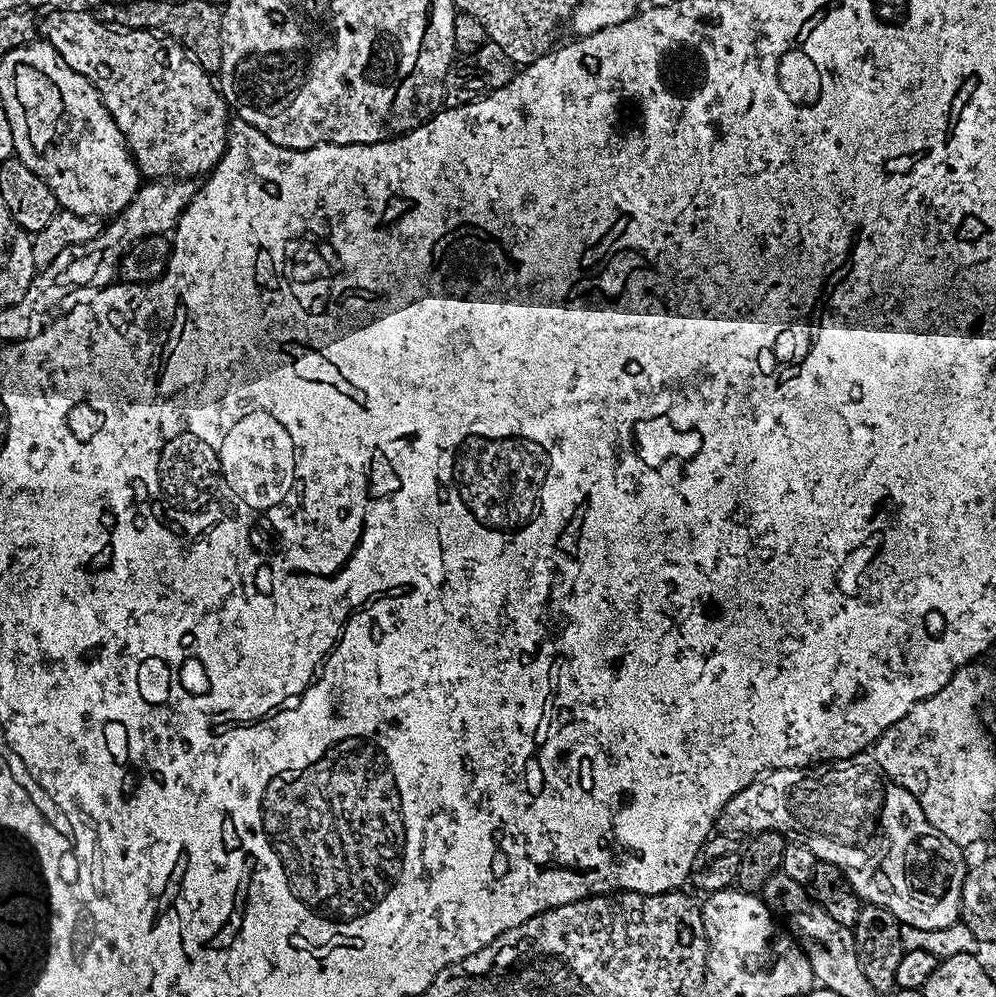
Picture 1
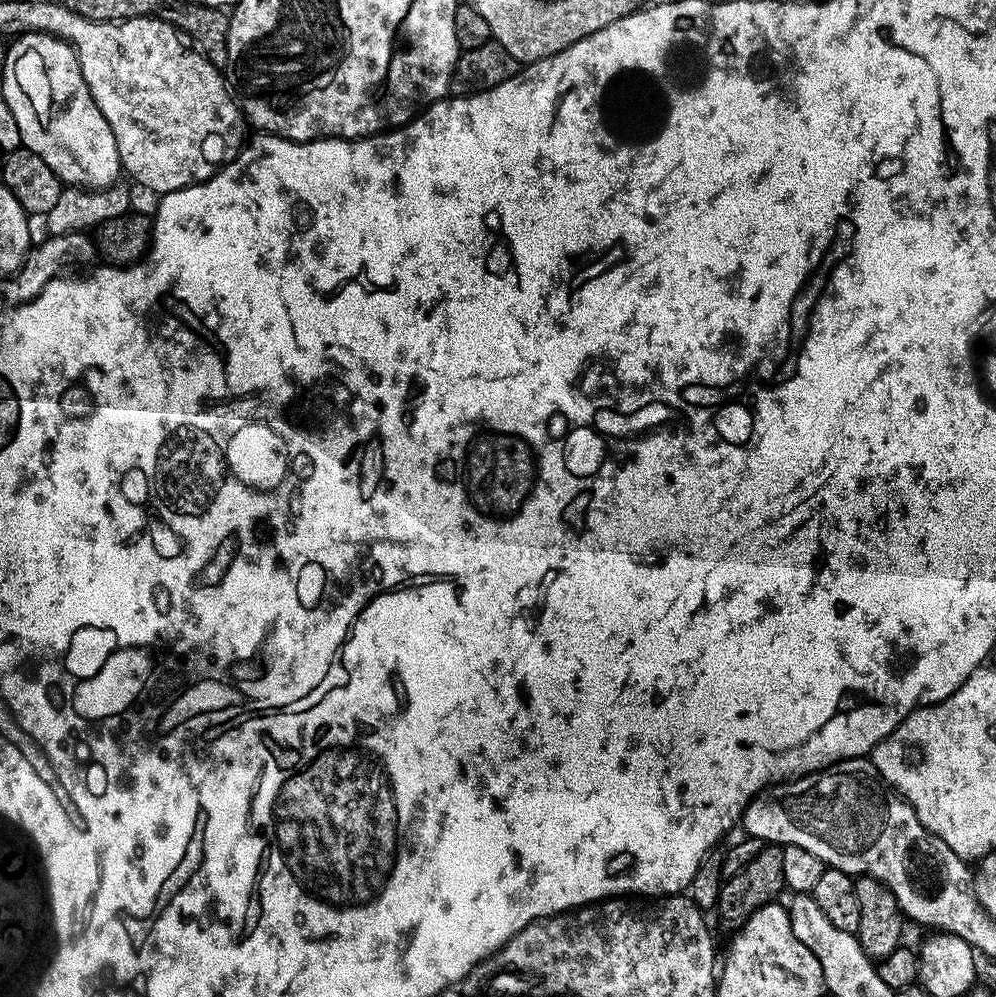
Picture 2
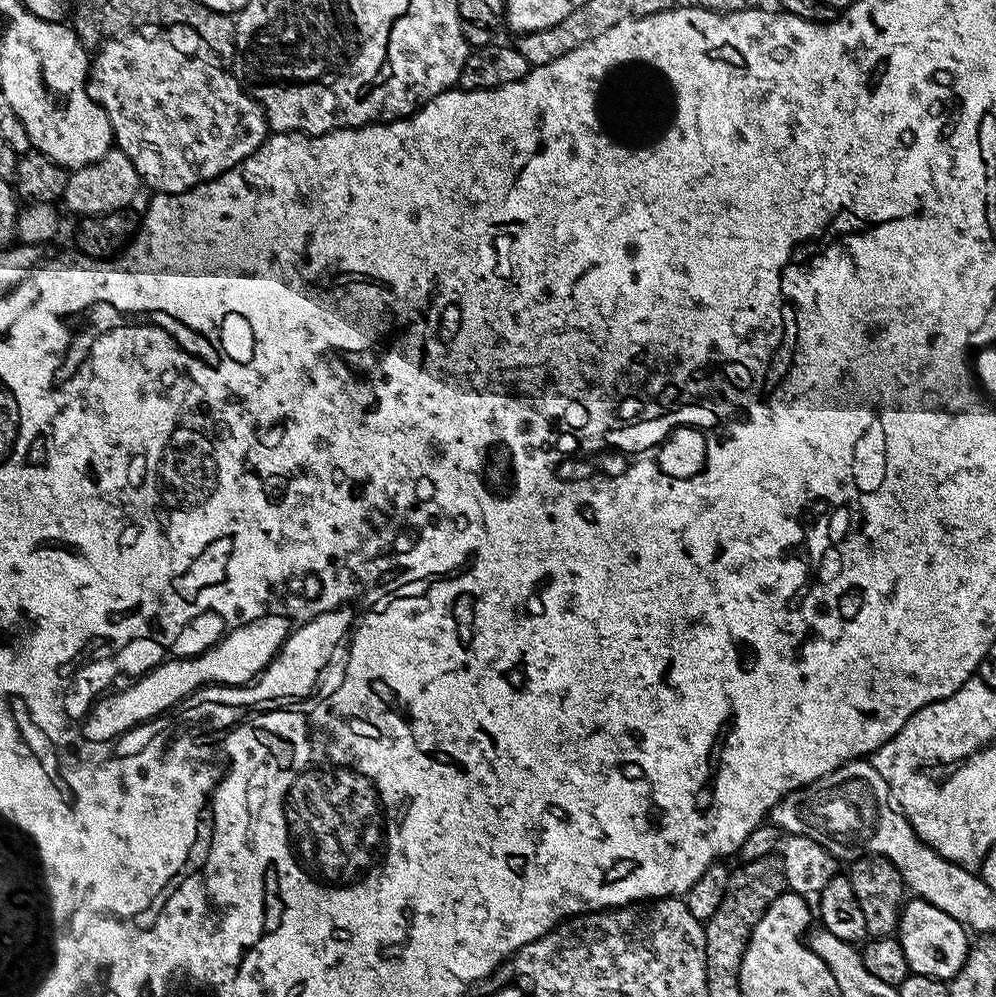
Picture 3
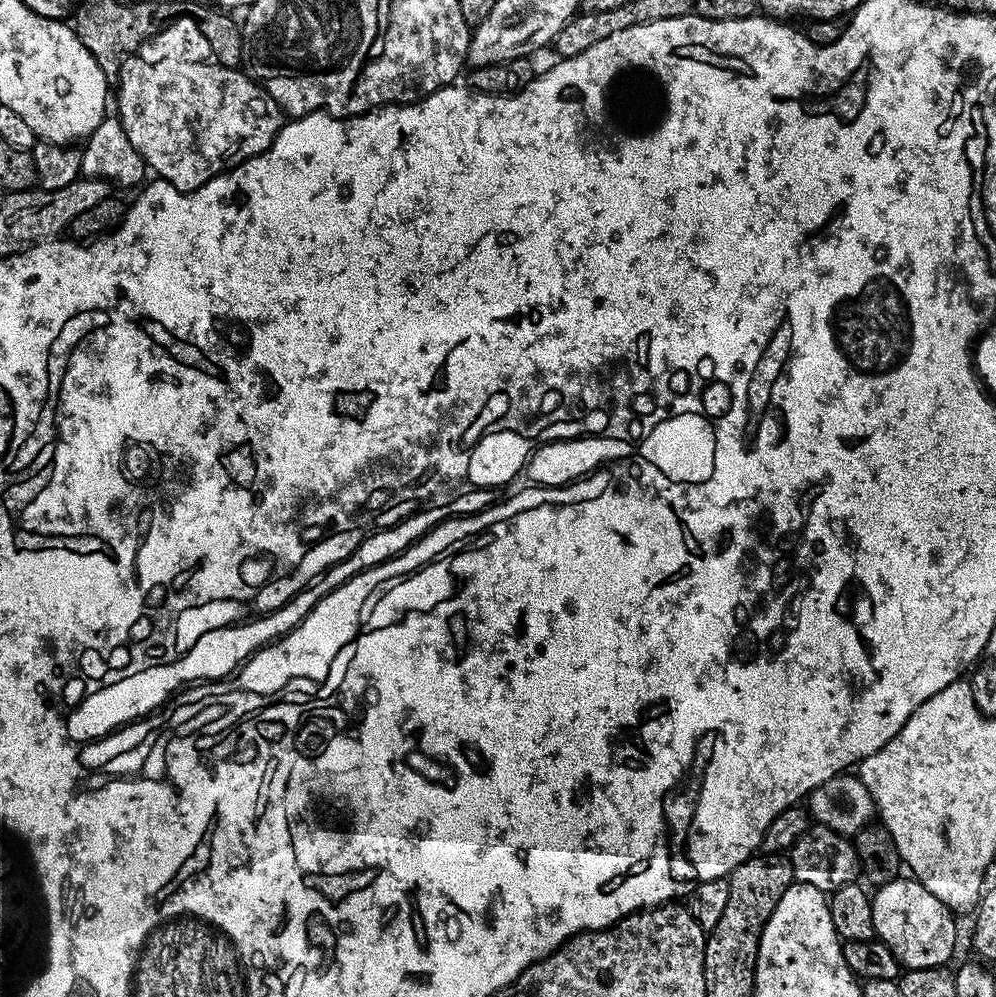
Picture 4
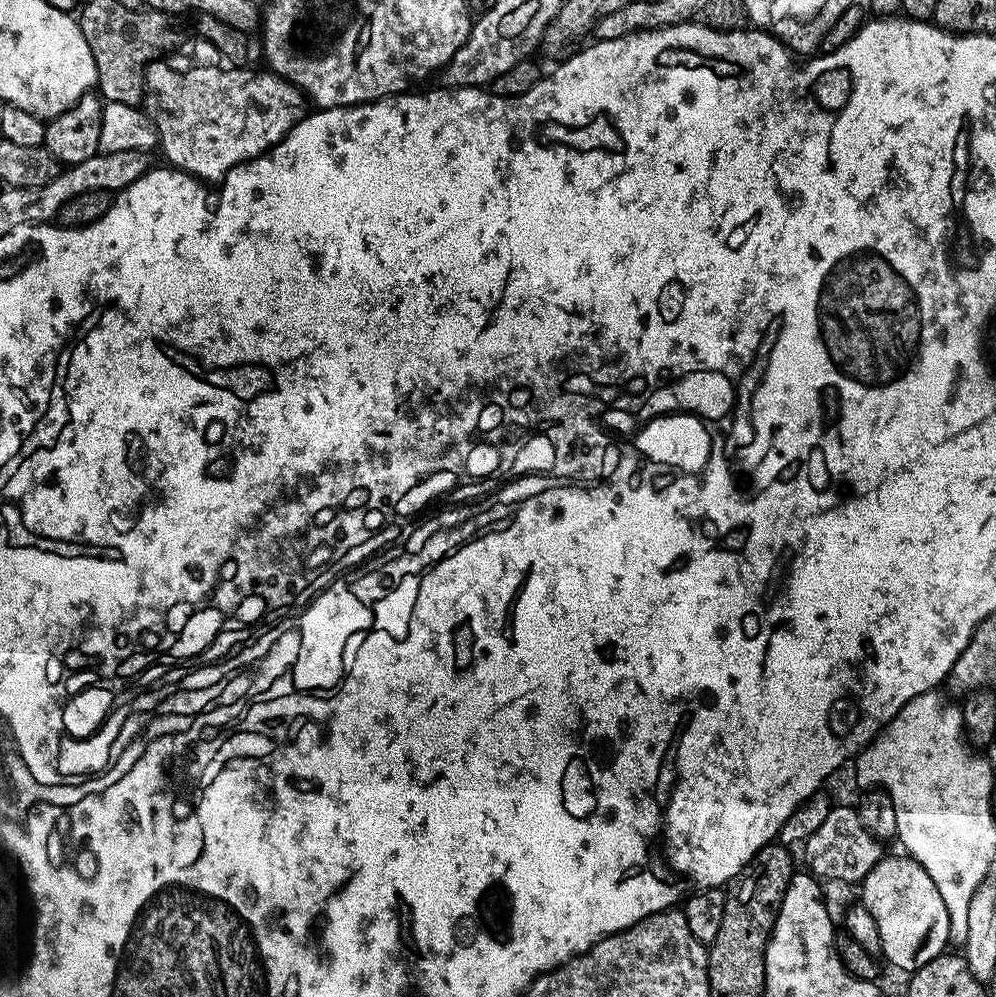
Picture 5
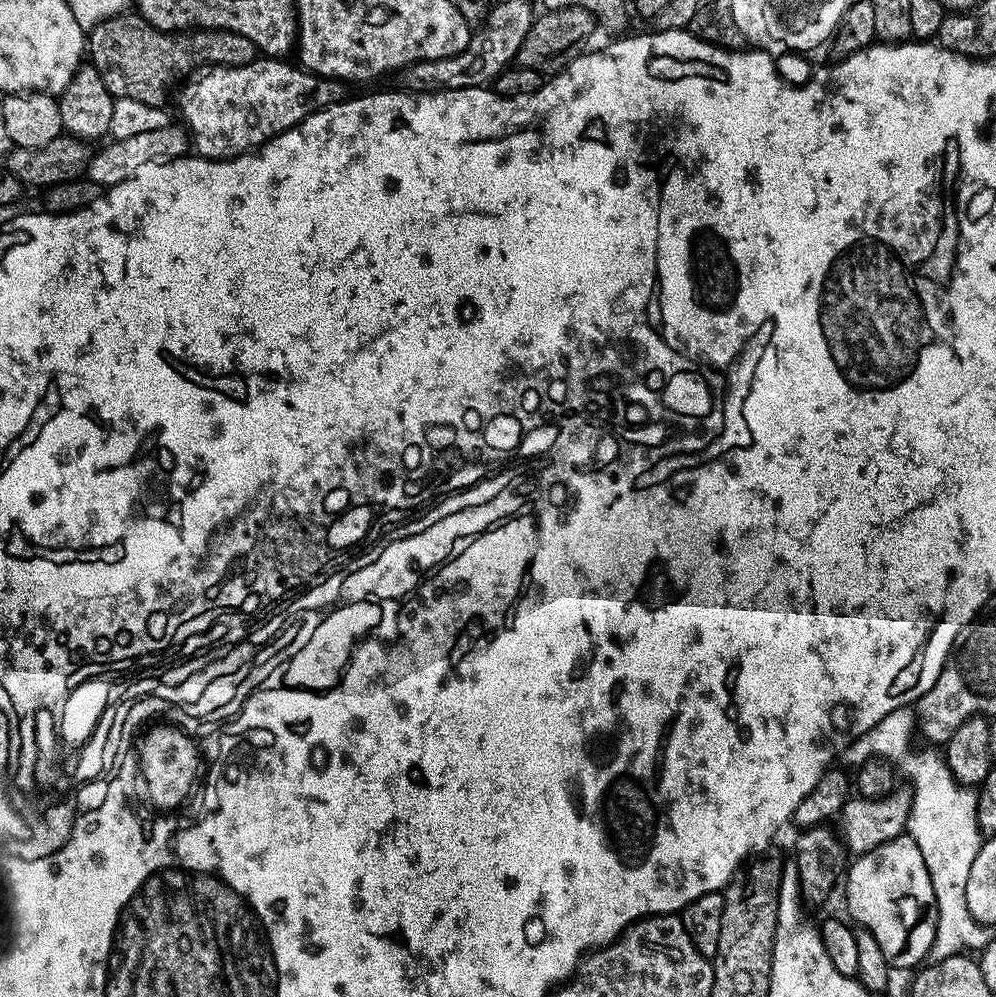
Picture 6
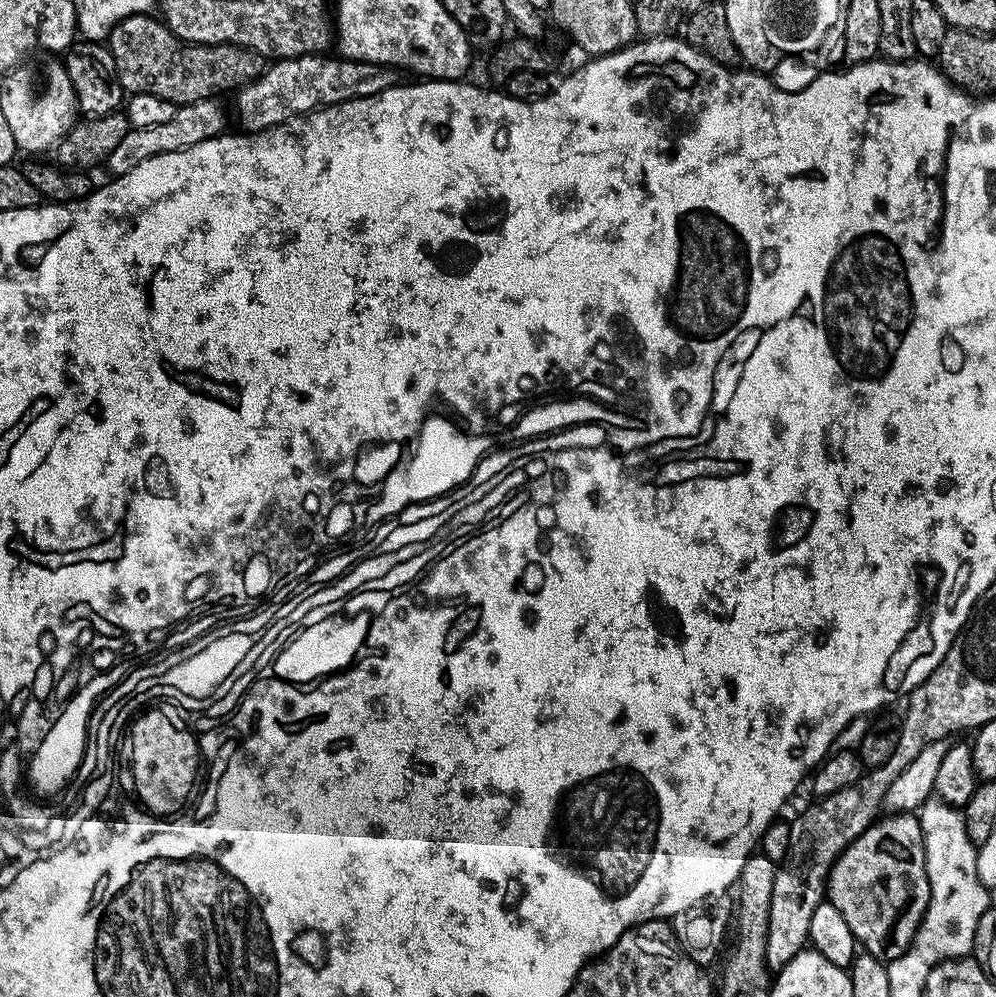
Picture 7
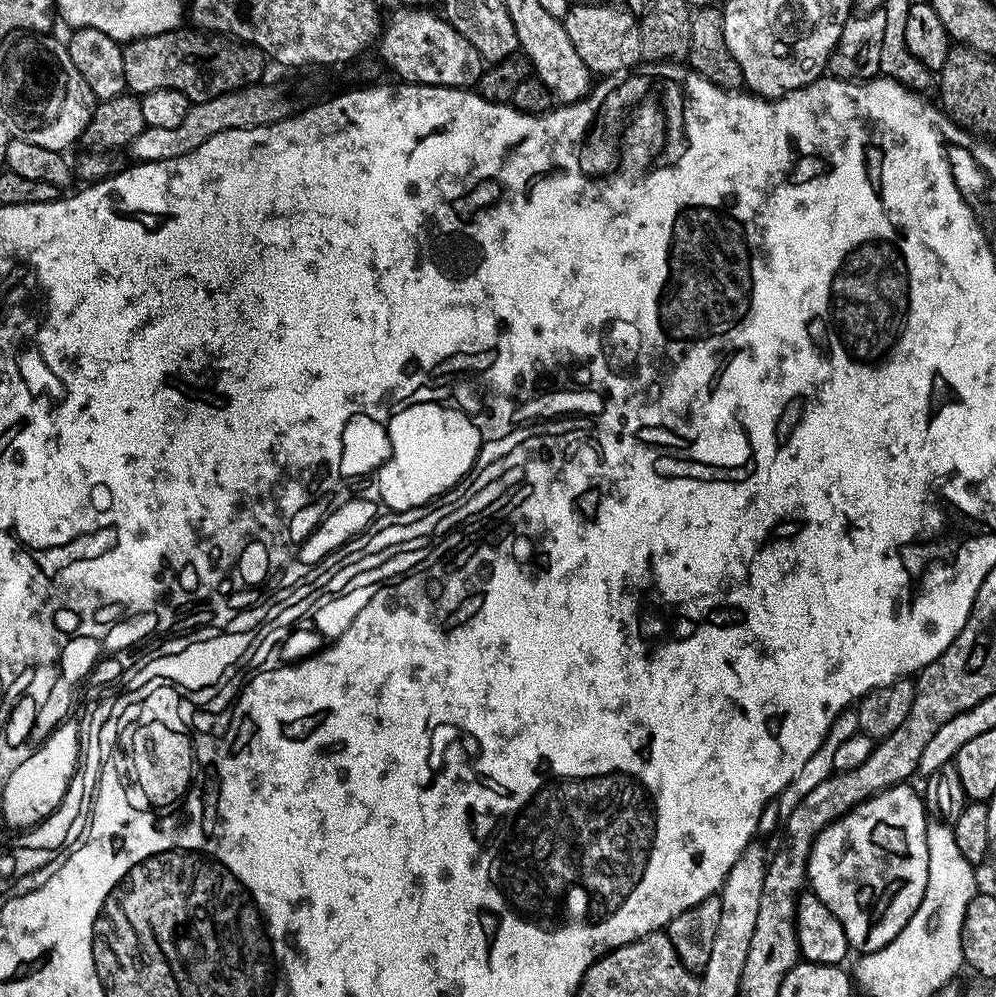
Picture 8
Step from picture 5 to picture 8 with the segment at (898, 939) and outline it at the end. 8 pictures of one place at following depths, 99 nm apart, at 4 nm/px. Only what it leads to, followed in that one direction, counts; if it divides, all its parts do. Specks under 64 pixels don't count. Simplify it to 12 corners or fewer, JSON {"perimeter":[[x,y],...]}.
{"perimeter":[[908,782],[818,834],[811,895],[882,950],[926,894],[930,817]]}

